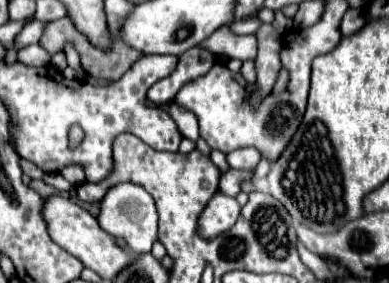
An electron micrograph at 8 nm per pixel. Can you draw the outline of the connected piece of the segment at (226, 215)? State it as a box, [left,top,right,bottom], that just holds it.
[202,191,240,235]

